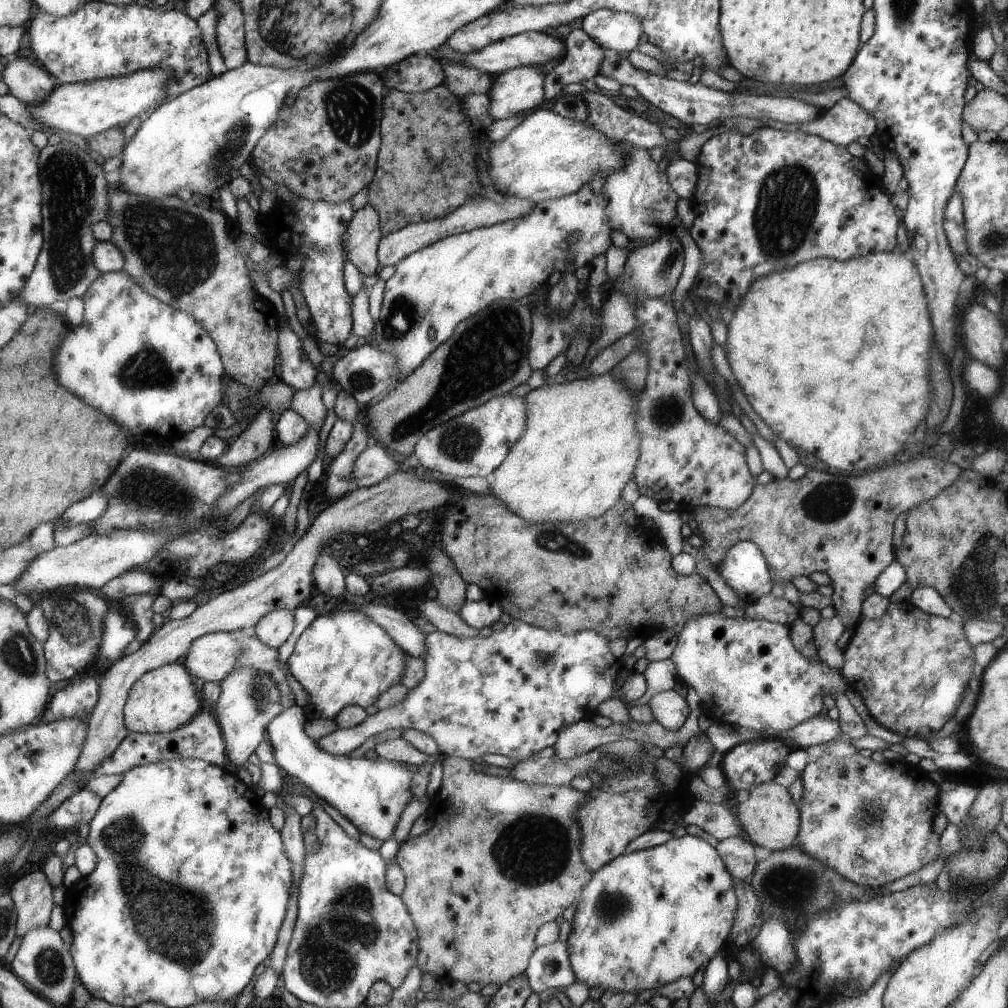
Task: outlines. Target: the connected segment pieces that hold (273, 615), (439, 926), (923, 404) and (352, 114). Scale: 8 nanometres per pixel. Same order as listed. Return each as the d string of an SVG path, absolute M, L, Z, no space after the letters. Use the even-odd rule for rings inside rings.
M276 609L265 614L253 627L255 635L267 645L278 650L294 628L294 610Z
M445 757L443 761L443 781L427 810L428 816L434 820L434 825L428 832L417 837L410 837L400 845L397 852L397 864L402 868L405 876L405 889L401 894L402 900L408 906L409 913L417 925L419 934L419 948L417 965L422 973L436 975L439 980L459 980L466 985L470 982L478 984L498 984L500 987L510 979L525 972L533 952L537 950L536 936L538 929L547 922L554 921L571 904L577 902L578 895L585 884L593 878L593 872L581 859L581 831L576 817L580 800L585 799L583 792L573 789L569 784L535 785L519 781L514 777L499 777L476 772L471 759Z
M892 249L845 261L818 257L801 262L794 268L761 277L751 285L750 292L733 310L734 317L727 326L726 357L744 394L748 398L754 398L754 410L773 430L776 438L794 442L792 445L795 448L798 446L800 452L814 454L818 460L843 474L862 472L866 468L884 464L904 448L908 436L914 432L914 428L924 420L928 412L928 360L932 344L932 322L928 312L930 300L927 299L927 294L924 294L926 288L922 286L922 281L919 268L912 260L910 252Z
M357 72L311 82L296 94L292 106L281 106L276 122L254 147L254 162L262 175L268 176L276 185L286 186L300 199L328 204L346 203L373 182L382 144L382 119L382 80L378 73Z

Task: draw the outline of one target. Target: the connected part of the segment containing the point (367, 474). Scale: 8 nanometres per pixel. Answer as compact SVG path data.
M370 444L356 457L352 474L358 486L375 485L396 471L401 471L399 464L382 447Z

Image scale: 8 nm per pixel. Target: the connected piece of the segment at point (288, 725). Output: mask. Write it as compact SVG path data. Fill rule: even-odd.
M294 704L269 722L266 729L271 742L272 762L290 777L298 778L316 797L337 808L360 830L360 834L369 834L382 842L392 838L405 808L410 804L414 772L406 763L380 756L370 759L365 755L354 758L349 754L328 754L306 736L303 728L306 715L303 707Z

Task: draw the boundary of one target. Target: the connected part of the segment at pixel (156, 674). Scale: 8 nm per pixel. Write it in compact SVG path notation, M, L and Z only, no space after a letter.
M178 661L152 669L132 685L124 705L126 728L135 733L167 733L186 724L200 710L200 698L194 682Z

